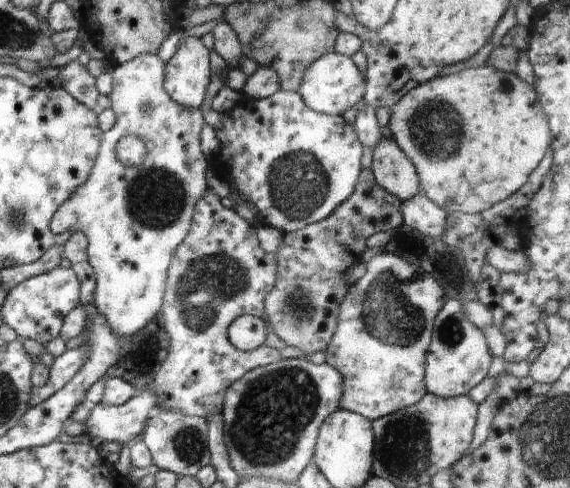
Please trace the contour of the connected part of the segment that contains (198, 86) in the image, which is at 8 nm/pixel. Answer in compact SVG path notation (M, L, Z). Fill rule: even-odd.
M193 36L185 37L180 41L176 53L173 53L169 62L165 63L163 87L175 103L189 107L189 109L200 109L203 105L212 76L209 67L210 50L208 40Z

